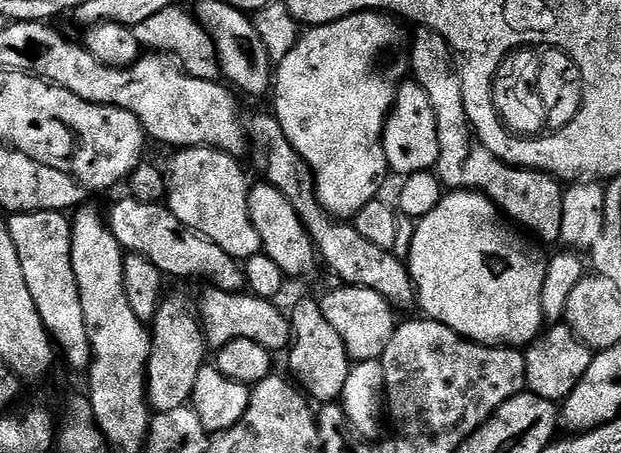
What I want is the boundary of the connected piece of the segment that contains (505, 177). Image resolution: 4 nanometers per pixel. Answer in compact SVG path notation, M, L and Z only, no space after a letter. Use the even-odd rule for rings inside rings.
M420 27L418 31L410 41L410 75L414 83L419 84L425 94L429 94L433 114L437 114L437 142L441 142L437 165L440 185L447 190L481 192L498 206L500 213L508 221L514 222L528 233L536 232L544 240L544 245L556 243L561 234L564 185L548 172L537 172L533 168L514 168L512 164L506 164L480 142L471 126L471 120L465 114L463 78L450 44L432 28Z

